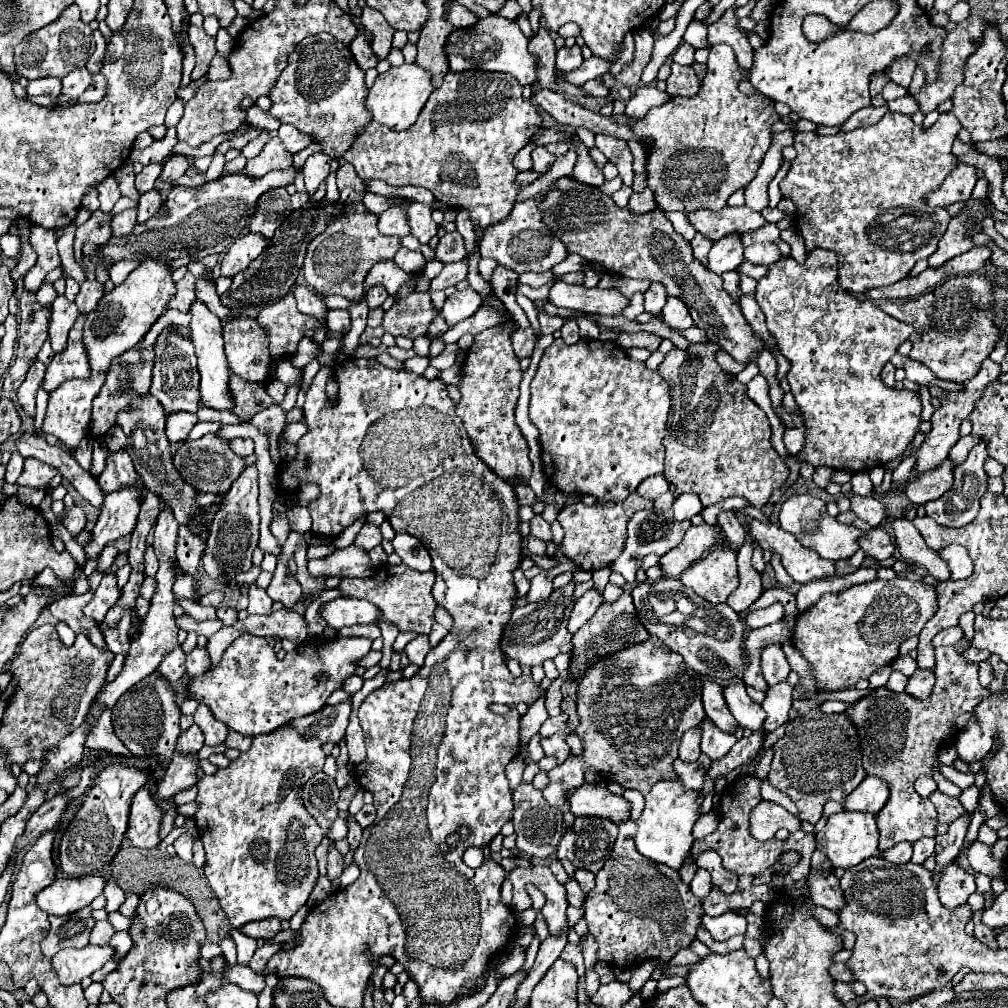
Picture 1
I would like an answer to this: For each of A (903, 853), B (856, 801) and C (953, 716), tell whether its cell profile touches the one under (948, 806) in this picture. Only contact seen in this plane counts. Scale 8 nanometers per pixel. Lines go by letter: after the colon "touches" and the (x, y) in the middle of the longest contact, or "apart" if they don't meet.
A: apart
B: apart
C: touches (934, 809)

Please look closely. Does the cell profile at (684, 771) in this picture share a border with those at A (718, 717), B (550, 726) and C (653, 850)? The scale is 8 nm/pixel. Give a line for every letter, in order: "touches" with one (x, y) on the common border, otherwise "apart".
A: apart
B: apart
C: touches (685, 787)

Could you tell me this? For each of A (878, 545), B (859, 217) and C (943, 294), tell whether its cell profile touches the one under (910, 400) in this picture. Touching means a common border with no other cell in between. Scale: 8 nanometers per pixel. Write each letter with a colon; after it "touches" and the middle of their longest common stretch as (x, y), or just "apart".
A: apart
B: touches (837, 270)
C: touches (897, 319)

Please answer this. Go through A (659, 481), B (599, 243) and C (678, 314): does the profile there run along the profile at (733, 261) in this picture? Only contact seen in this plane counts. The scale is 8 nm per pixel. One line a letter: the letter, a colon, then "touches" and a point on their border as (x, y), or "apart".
A: apart
B: touches (712, 270)
C: apart

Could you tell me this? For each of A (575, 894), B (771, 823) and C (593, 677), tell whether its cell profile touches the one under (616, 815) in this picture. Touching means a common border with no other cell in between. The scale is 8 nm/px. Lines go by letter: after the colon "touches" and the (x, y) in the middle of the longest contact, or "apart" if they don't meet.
A: apart
B: apart
C: touches (571, 791)

